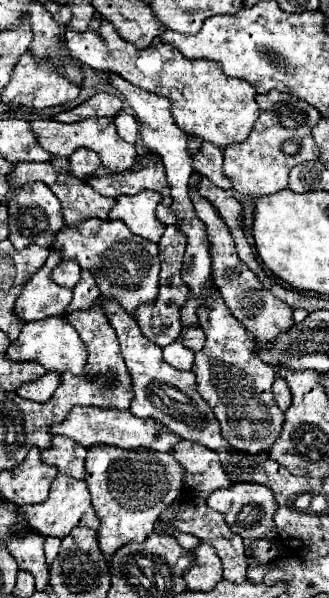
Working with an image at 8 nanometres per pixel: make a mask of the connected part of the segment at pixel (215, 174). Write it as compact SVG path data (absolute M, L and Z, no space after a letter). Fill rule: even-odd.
M204 142L200 146L200 152L194 152L192 154L192 168L206 176L208 180L212 180L218 188L222 190L230 190L232 188L232 180L228 180L228 176L224 176L224 150L210 144L210 142Z

